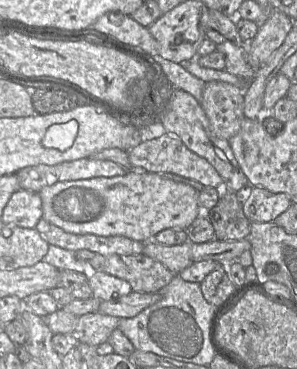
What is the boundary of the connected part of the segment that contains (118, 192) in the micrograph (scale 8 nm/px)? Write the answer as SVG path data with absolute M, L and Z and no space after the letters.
M130 169L122 176L57 182L38 193L42 201L42 218L66 232L124 236L143 243L153 240L157 233L168 228L186 230L203 213L198 204L199 192L194 187L144 169Z

